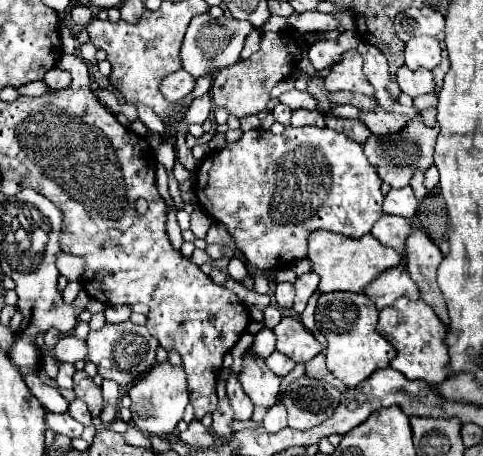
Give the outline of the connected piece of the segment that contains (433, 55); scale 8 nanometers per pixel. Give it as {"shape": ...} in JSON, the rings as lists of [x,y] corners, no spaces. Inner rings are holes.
{"shape":[[[416,36],[406,42],[406,66],[410,70],[434,70],[440,64],[440,44],[430,36]]]}

